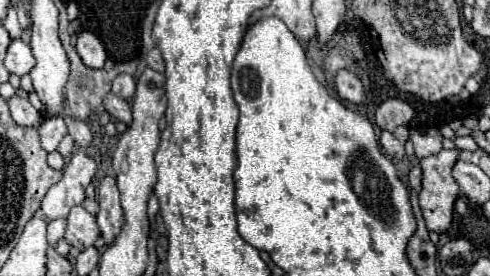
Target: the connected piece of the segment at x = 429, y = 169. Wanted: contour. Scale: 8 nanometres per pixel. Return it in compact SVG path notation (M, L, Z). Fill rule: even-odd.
M440 150L434 156L420 160L422 168L422 192L420 208L428 230L444 232L452 222L452 208L458 196L458 184L452 178L452 166L458 160L460 150Z

